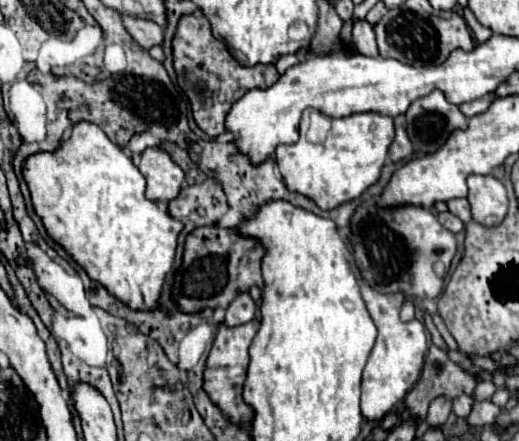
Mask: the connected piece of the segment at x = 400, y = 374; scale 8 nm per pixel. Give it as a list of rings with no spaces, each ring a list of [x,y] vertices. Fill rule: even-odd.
[[[359,282],[359,288],[363,302],[369,310],[369,316],[379,332],[375,340],[377,344],[371,350],[361,380],[361,414],[365,420],[381,420],[401,398],[405,398],[405,394],[417,382],[423,368],[423,356],[427,350],[427,336],[423,322],[419,320],[411,320],[407,324],[401,322],[399,310],[403,304],[403,294],[379,294],[363,282]],[[387,342],[389,346],[385,346]]]

